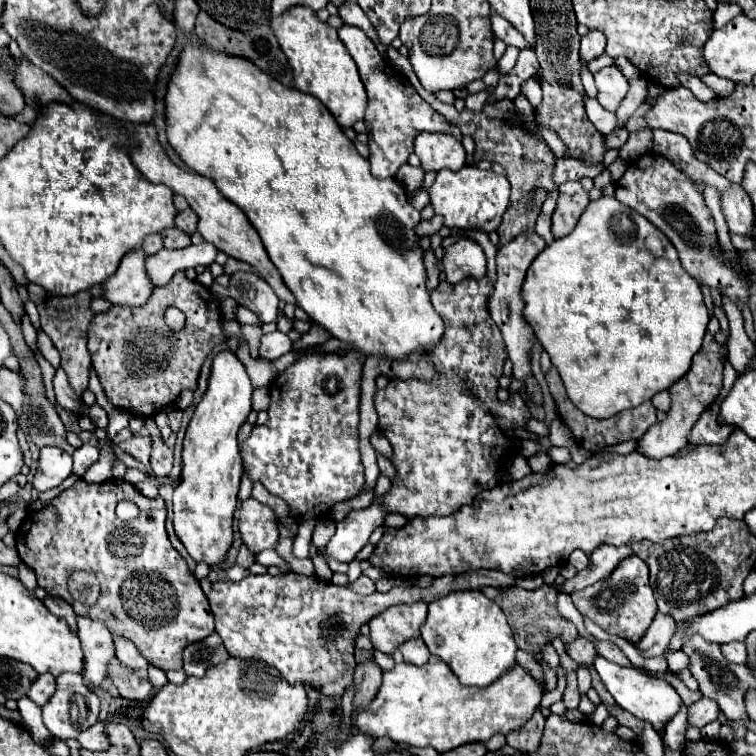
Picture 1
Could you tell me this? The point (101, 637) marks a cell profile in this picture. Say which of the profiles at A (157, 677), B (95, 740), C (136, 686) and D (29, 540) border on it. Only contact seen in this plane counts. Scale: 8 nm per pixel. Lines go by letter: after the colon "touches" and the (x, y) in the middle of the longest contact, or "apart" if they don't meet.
A: apart
B: apart
C: touches (107, 665)
D: touches (98, 621)

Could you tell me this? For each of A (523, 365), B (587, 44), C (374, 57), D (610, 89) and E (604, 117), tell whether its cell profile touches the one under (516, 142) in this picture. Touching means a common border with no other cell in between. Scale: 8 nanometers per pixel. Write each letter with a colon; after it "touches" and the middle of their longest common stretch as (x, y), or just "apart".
A: touches (515, 237)
B: apart
C: touches (428, 103)
D: apart
E: apart

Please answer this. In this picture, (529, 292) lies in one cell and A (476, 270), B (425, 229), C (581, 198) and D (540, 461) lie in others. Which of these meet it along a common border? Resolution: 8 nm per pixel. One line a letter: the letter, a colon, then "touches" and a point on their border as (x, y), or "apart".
A: apart
B: apart
C: touches (576, 223)
D: apart

